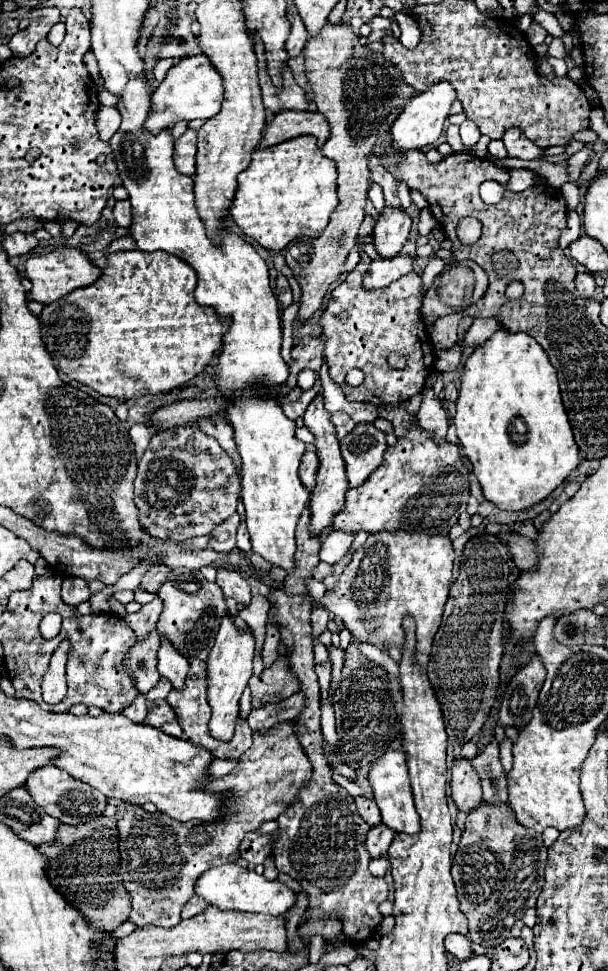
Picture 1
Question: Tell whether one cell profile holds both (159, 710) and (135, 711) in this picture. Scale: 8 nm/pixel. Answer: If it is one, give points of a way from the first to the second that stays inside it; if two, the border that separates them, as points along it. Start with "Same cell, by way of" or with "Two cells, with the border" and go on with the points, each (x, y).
Two cells, with the border (143, 724), (143, 721), (145, 720), (145, 717), (148, 713), (148, 702)

